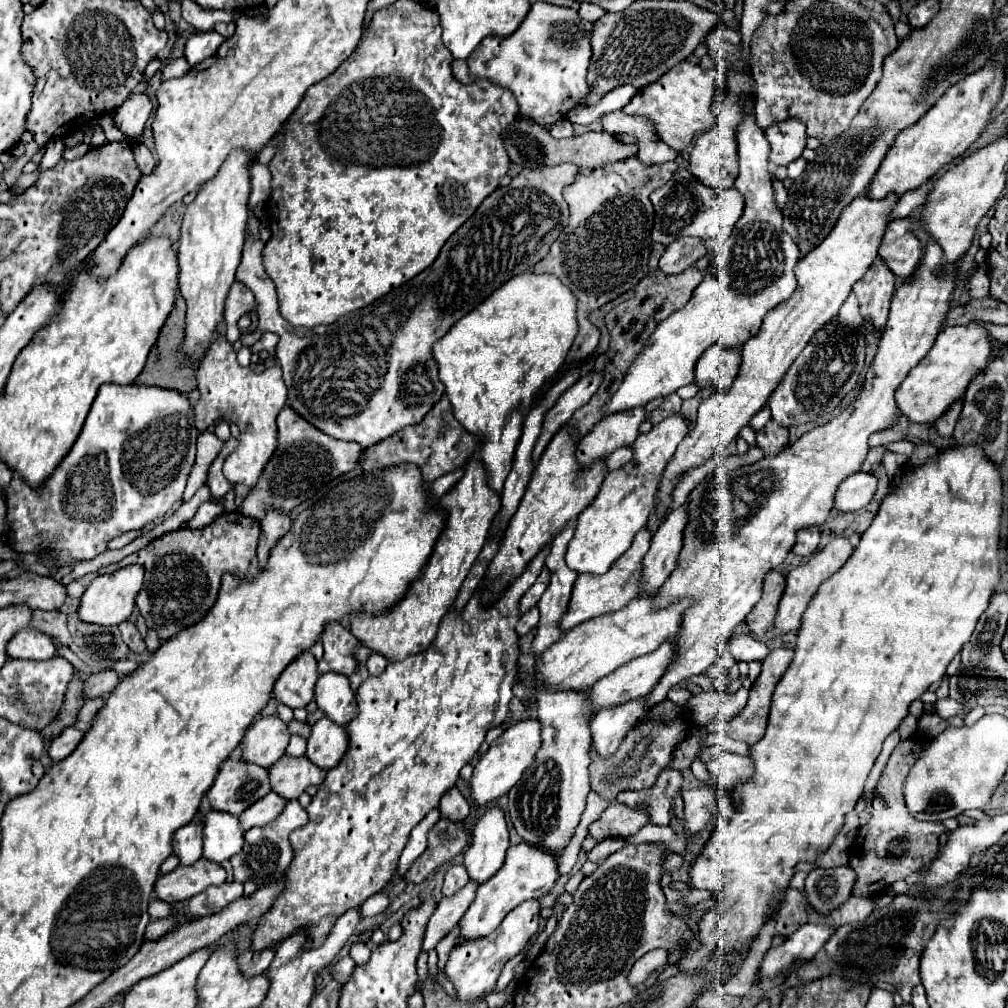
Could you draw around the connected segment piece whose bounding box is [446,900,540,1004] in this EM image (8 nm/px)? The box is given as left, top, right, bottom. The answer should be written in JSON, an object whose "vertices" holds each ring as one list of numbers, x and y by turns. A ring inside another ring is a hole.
{"vertices":[[538,900,522,902,512,912,508,912,508,916,502,920,502,924,490,936,486,936,482,940,470,940,470,942,464,942,464,944,452,948,448,964,446,964,446,974,454,982,454,986,458,990,458,998,464,1004,472,1004,472,1002,480,1000,480,996,486,996,494,988,504,964,510,958,514,958,526,946,526,942,538,932,538,918,540,918,538,910,540,910]]}

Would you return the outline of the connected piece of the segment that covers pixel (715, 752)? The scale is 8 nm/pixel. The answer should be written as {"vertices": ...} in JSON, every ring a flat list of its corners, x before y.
{"vertices":[[716,746,702,748,698,760,702,760,712,772,712,778,720,790,732,790,736,784,746,782,754,774,754,764,748,756,730,754]]}

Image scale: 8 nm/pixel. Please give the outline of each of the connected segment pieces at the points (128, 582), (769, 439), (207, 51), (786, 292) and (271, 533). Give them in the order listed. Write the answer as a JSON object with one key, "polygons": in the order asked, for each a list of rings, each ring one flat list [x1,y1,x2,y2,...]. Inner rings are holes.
{"polygons":[[[140,564,120,568,114,574,98,576,80,598,80,606,78,606,80,620,86,624,98,624,98,626,118,626,120,622,128,620,128,616,134,610,136,594,142,588,142,582,144,582,144,568]],[[768,420,768,424,756,434,756,442,760,448,764,448,768,456,774,456,776,452,788,446,788,428]],[[208,30,208,32,196,32,186,40,186,48,184,48,184,56,188,60,190,66,200,64,204,58,212,56,220,44,224,42,224,38,216,32,216,30]],[[748,102,748,104,750,104,748,114,744,114,744,122,740,122,740,126,736,128,740,172,738,172,734,186,746,200,744,214,740,216,738,224,734,226,734,230,732,230,730,238,724,242,724,246,714,250,712,266,708,268,704,280,694,290,688,304,684,308,672,312,650,334,648,344,636,356,636,360,632,362,632,368,626,370,624,380,618,386,618,390,612,394,610,402,606,402,604,416,624,412,624,410,632,410,632,408,638,408,638,406,646,406,654,398,664,398,664,396,676,392,680,386,692,384,696,360,702,356,704,350,708,350,714,342,722,342,728,348,734,348,736,344,744,344,746,340,750,340,752,336,758,334,764,314,770,312,772,308,776,308,780,302,788,300,792,296,792,292,796,290,794,266,800,260,800,248,796,246,796,242,792,242,792,238,782,228,782,212,774,204,774,188,772,188,772,178,770,178,770,172,768,172,770,144,768,144,764,132,760,130,760,126,756,126,754,102]],[[266,510,264,518,260,520,260,540,258,540,258,562,260,566,264,566,268,562,270,550,274,548,274,544,278,542,278,538,282,534,286,534,292,526,292,520,288,514,280,512,280,510]]]}

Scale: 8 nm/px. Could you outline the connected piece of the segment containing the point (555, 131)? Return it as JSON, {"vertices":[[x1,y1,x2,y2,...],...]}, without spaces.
{"vertices":[[566,118,558,120,556,124,552,124,552,126,550,126,550,134,552,134,554,138,570,138,570,136,574,136,572,122,570,122,570,120,566,120]]}

